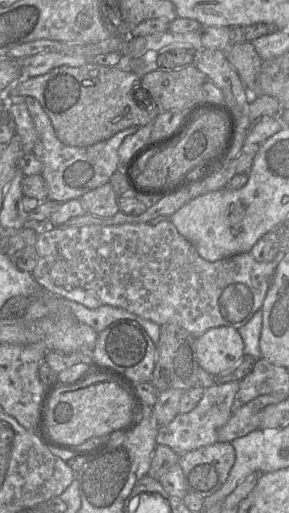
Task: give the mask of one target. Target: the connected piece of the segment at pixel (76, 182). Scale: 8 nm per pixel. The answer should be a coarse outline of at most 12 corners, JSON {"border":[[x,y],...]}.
{"border":[[33,97],[32,154],[47,199],[64,203],[109,182],[139,127],[86,147],[63,144]]}

